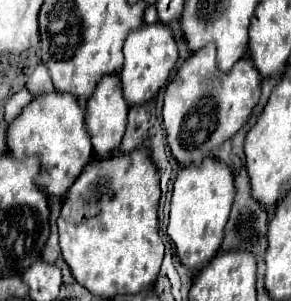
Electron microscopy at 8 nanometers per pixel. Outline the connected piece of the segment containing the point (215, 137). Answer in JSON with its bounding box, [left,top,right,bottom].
[162,42,262,164]

